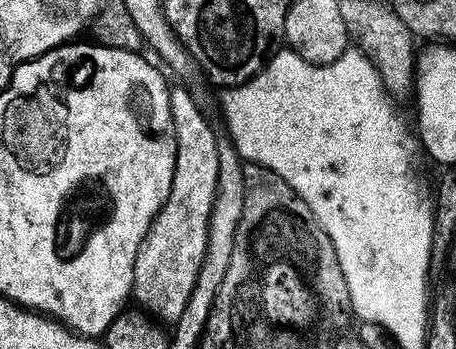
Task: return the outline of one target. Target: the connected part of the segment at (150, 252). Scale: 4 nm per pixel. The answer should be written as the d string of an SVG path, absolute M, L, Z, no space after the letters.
M179 84L171 90L171 129L175 132L173 184L137 252L131 285L131 298L139 301L138 305L148 315L167 324L177 321L193 292L193 284L205 260L209 216L217 192L216 131L203 119L198 104L186 89L190 90Z

